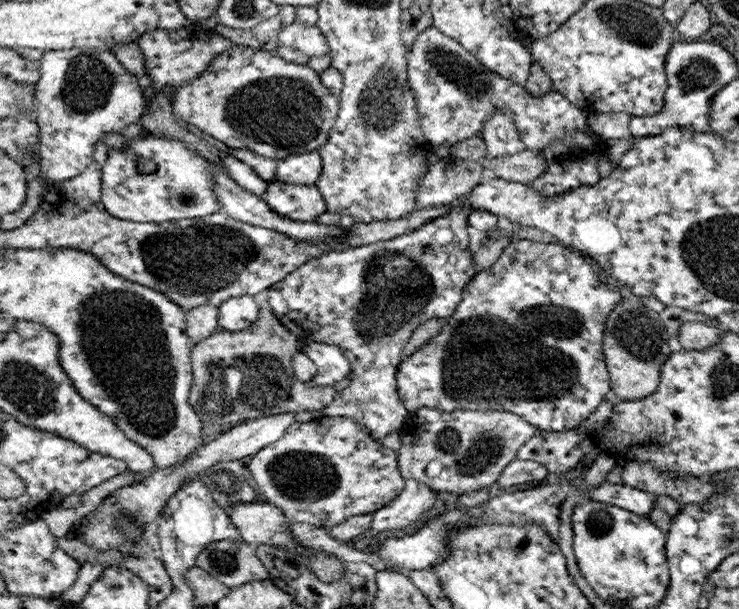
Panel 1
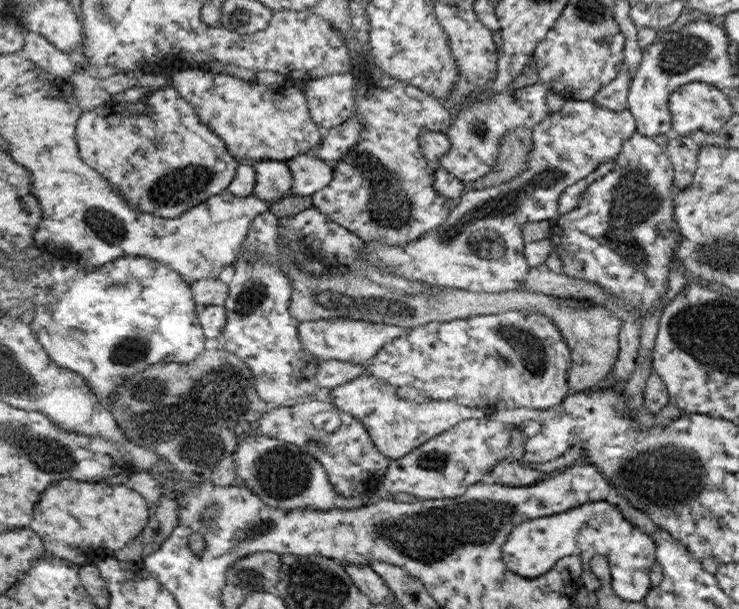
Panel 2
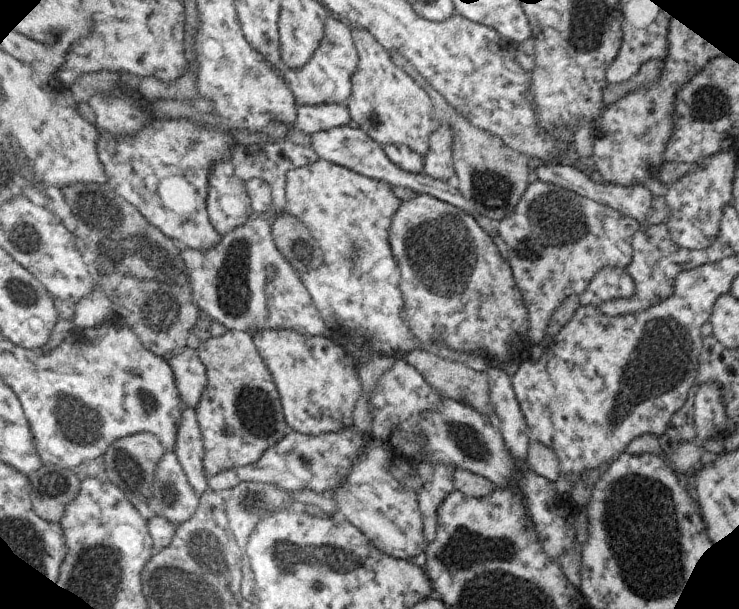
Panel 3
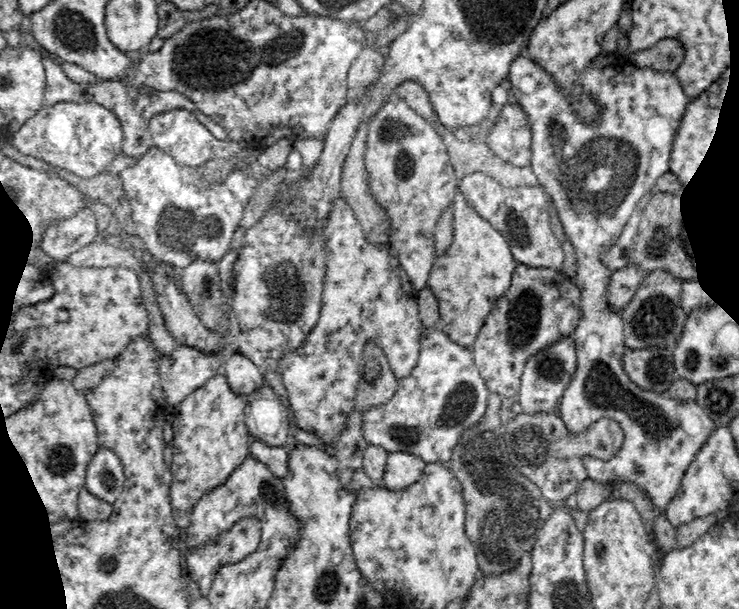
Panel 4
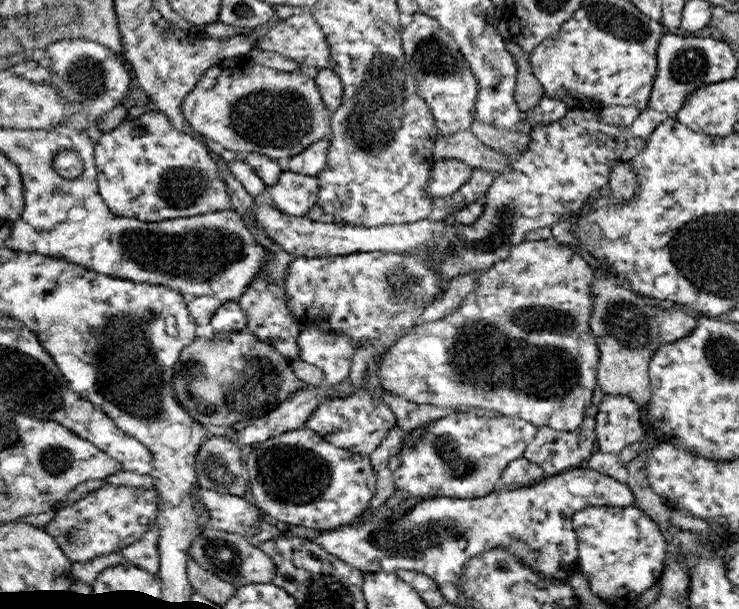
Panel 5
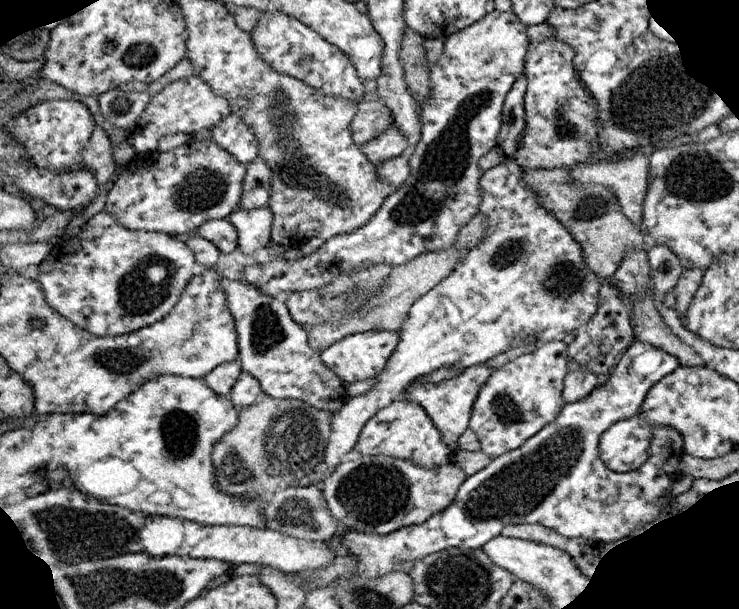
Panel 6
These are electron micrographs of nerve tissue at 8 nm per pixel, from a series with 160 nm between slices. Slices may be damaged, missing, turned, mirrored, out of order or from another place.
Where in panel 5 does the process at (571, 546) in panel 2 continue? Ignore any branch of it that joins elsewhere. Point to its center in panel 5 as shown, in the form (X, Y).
(623, 551)

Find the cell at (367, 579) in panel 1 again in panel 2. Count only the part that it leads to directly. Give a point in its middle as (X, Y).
(318, 589)

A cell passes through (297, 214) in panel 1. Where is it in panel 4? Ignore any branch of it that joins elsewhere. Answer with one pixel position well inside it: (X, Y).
(243, 375)

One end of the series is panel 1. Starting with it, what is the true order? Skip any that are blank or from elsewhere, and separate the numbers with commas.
1, 5, 6, 2, 4, 3

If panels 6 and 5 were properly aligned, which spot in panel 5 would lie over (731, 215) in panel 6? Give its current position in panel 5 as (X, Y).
(731, 392)

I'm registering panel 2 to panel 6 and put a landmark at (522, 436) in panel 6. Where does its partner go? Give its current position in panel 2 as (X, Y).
(444, 492)

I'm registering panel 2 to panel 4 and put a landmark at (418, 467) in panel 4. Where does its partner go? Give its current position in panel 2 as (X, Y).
(201, 328)

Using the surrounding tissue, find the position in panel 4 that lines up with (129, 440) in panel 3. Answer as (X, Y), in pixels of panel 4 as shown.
(635, 382)

